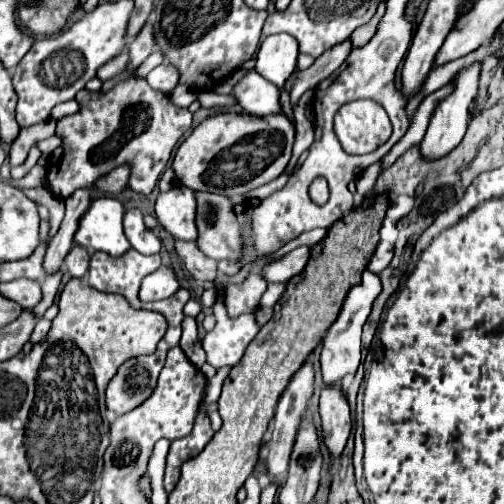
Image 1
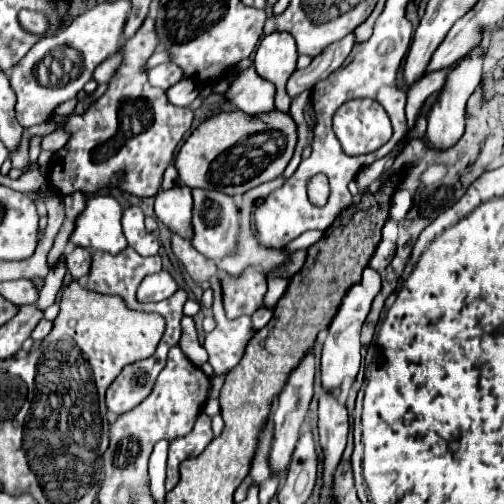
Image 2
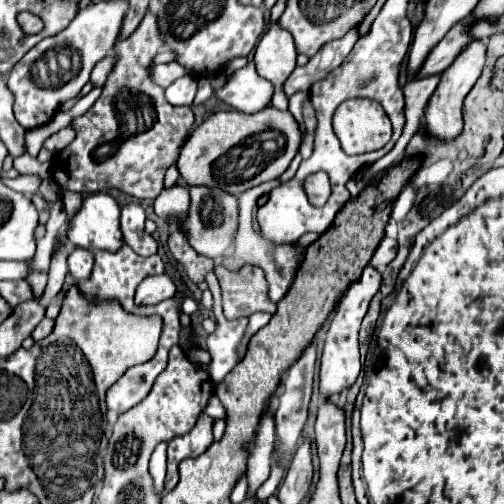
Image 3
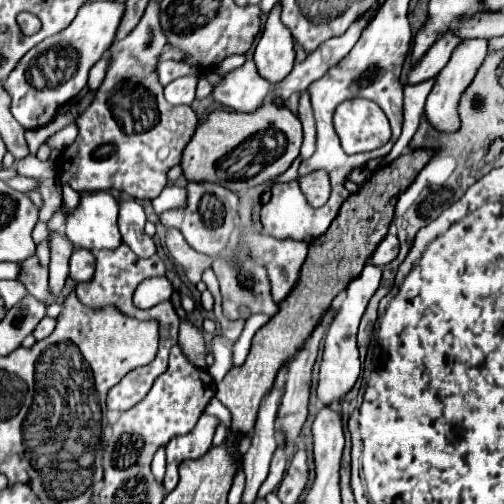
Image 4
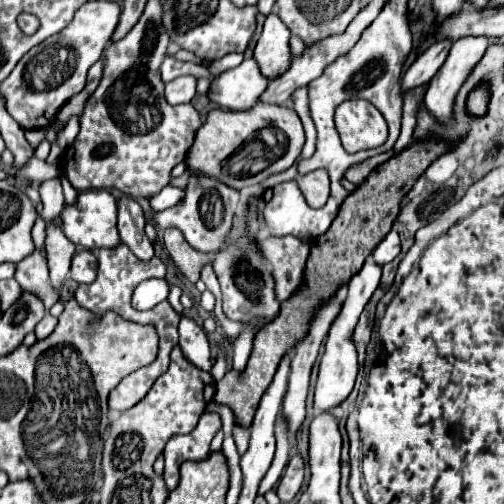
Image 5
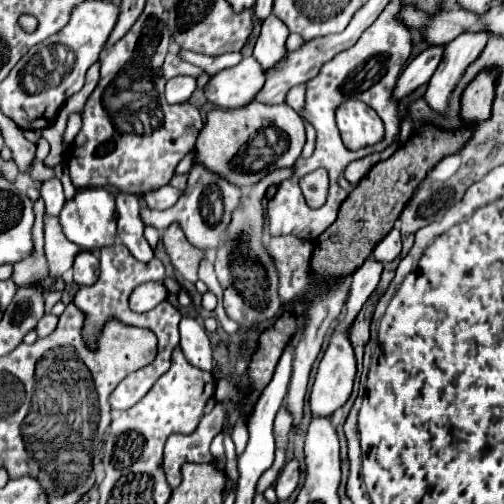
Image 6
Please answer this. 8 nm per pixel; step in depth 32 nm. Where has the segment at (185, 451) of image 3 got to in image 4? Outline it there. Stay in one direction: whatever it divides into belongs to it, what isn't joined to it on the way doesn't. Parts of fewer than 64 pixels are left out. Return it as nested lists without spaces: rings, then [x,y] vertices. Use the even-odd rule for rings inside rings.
[[[202,414],[192,432],[188,432],[186,436],[176,436],[166,444],[166,462],[168,462],[166,478],[164,478],[166,492],[174,490],[174,486],[178,484],[178,464],[182,460],[198,458],[204,452],[208,452],[208,448],[212,446],[212,436],[216,426],[218,426],[218,418]]]

